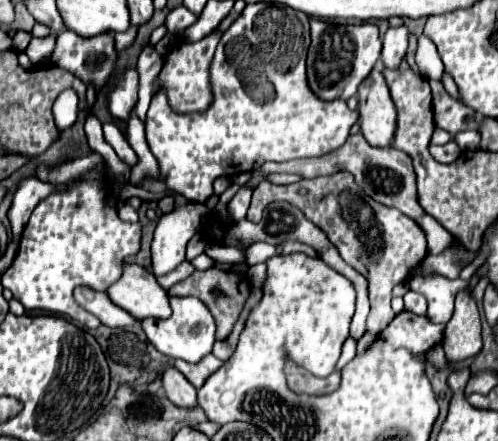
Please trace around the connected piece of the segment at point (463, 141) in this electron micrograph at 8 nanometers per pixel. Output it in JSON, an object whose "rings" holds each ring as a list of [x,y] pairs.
{"rings":[[[466,130],[456,134],[456,144],[460,150],[476,150],[478,148],[478,134],[474,130]]]}

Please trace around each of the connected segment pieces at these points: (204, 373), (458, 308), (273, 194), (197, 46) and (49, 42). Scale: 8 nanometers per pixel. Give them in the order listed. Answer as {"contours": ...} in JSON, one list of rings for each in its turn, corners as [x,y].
{"contours":[[[[208,354],[208,356],[204,356],[200,362],[196,362],[196,364],[190,364],[190,362],[184,362],[184,360],[174,360],[174,366],[188,378],[188,382],[192,382],[192,386],[196,386],[196,388],[200,388],[202,384],[204,384],[204,380],[214,372],[214,370],[218,370],[220,366],[222,366],[224,362],[222,360],[218,360],[216,356],[212,356],[212,354]]],[[[460,290],[455,298],[452,320],[444,330],[444,352],[450,362],[462,362],[476,356],[482,350],[480,338],[480,314],[476,302],[470,298],[470,291]]],[[[346,170],[336,172],[332,176],[300,180],[296,184],[286,186],[260,182],[260,186],[254,188],[252,204],[246,218],[250,222],[258,222],[262,218],[262,210],[274,200],[286,200],[298,206],[310,222],[314,222],[328,234],[340,256],[368,278],[372,308],[366,320],[366,334],[380,334],[380,330],[384,330],[396,316],[390,308],[392,288],[396,284],[406,282],[406,278],[412,274],[412,268],[416,268],[428,254],[424,230],[400,210],[378,204],[376,200],[368,198],[368,194],[364,194],[354,182],[354,176]]],[[[208,34],[198,42],[184,42],[178,36],[174,38],[174,46],[168,52],[164,60],[164,68],[156,80],[156,88],[166,88],[168,92],[168,102],[174,110],[178,112],[196,112],[196,110],[206,110],[212,102],[212,92],[210,92],[210,78],[208,78],[208,66],[212,62],[216,44],[220,40],[220,34]]],[[[48,34],[44,38],[32,38],[28,48],[24,50],[26,56],[30,58],[32,64],[38,64],[42,58],[50,56],[54,50],[54,42],[56,42],[56,34]]]]}

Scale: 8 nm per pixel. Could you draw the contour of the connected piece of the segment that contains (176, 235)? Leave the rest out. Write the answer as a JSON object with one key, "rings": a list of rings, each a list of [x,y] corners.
{"rings":[[[186,204],[158,218],[152,240],[152,272],[162,276],[184,262],[188,240],[202,228],[208,208],[204,204]]]}

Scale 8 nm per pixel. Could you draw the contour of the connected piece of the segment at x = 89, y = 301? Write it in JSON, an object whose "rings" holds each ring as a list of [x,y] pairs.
{"rings":[[[80,286],[74,290],[74,298],[76,302],[92,312],[104,326],[116,328],[116,326],[132,326],[136,320],[122,308],[118,308],[106,292],[96,292],[96,290],[88,290],[86,286]]]}

